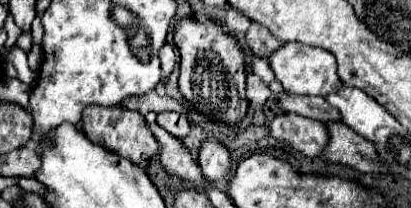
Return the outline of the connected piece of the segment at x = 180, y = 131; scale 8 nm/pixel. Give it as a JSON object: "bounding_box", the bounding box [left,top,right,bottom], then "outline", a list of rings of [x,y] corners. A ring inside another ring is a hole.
{"bounding_box":[158,113,190,139],"outline":[[[160,113],[158,125],[164,127],[176,139],[184,139],[190,133],[190,123],[188,123],[186,115],[182,115],[182,113]]]}

